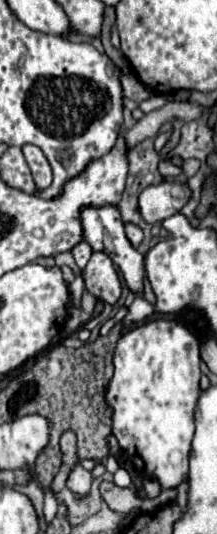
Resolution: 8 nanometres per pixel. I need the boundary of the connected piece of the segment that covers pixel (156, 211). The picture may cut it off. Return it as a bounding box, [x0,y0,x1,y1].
[139,180,191,224]

